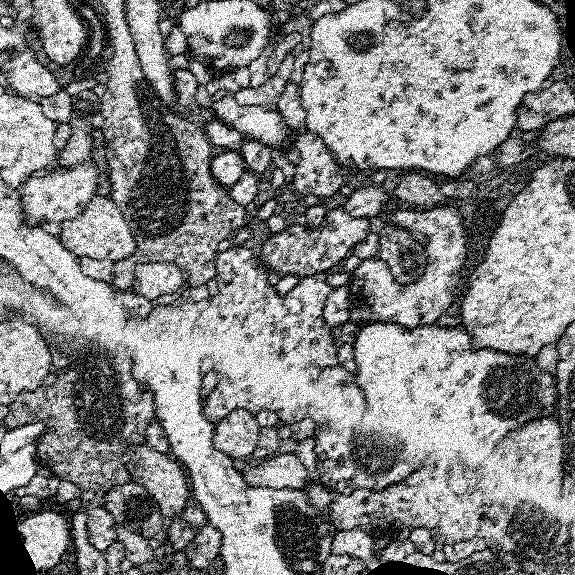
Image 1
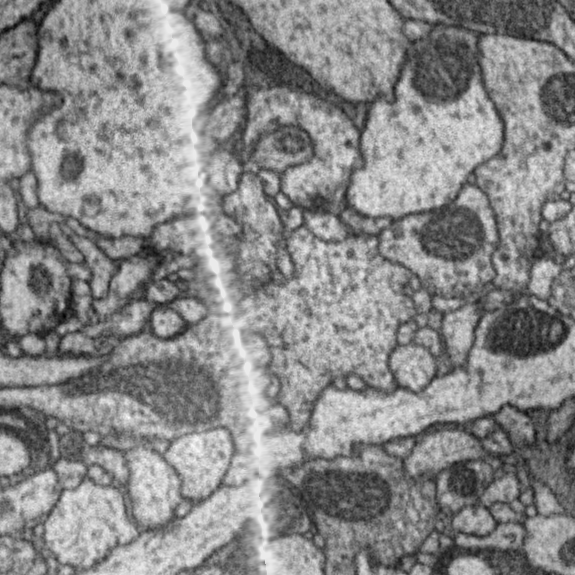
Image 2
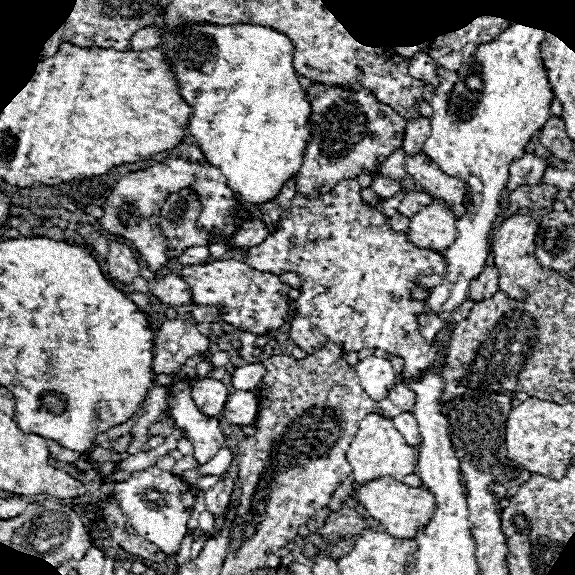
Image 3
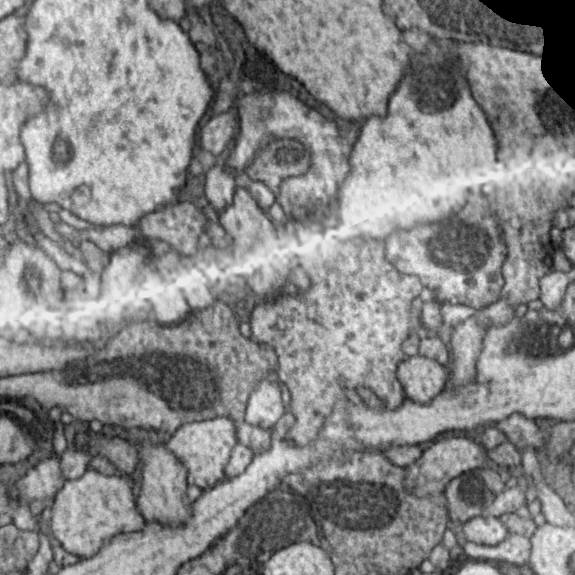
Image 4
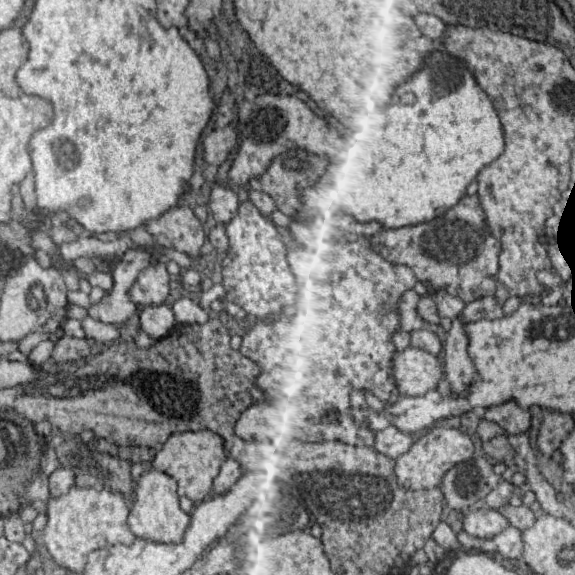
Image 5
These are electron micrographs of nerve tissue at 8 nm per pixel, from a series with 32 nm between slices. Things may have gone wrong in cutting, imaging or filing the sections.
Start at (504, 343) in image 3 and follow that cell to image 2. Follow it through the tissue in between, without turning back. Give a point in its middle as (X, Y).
(367, 502)

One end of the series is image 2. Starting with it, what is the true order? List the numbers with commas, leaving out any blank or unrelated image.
2, 1, 4, 3, 5

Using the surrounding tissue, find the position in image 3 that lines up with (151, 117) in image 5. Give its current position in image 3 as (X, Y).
(63, 309)

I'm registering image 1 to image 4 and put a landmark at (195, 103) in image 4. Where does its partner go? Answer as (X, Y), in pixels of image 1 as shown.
(440, 160)

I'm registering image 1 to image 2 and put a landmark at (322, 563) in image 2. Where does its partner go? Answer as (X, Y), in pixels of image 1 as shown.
(26, 389)

